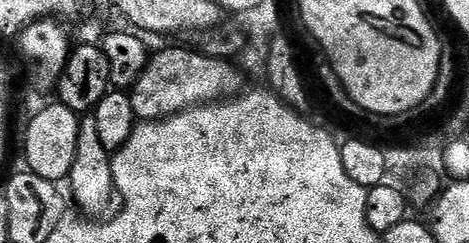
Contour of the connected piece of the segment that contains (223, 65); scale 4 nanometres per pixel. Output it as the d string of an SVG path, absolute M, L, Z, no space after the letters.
M167 47L156 55L154 52L129 91L136 120L167 119L191 107L201 107L204 103L213 103L238 92L244 84L235 65L226 59L202 55L197 49L191 48L190 51L187 47Z

